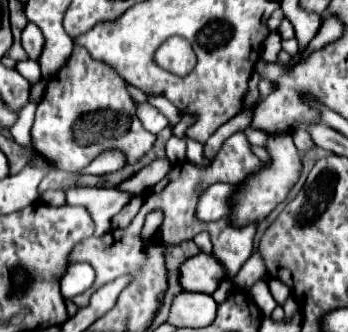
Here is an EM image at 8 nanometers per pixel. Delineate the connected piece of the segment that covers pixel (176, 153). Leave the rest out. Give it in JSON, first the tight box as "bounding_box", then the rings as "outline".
{"bounding_box":[167,136,187,164],"outline":[[[171,136],[167,142],[167,160],[171,164],[181,164],[185,160],[185,150],[187,150],[187,138]]]}

